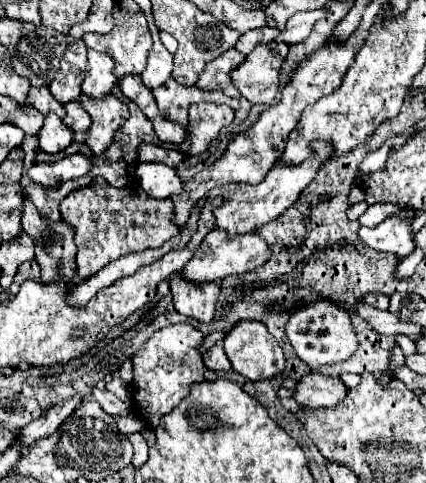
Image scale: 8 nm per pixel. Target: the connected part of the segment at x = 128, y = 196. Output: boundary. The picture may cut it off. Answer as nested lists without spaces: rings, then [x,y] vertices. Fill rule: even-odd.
[[[91,183],[83,189],[71,191],[61,201],[61,217],[75,229],[75,239],[79,245],[79,255],[85,255],[89,261],[79,273],[89,277],[99,271],[105,263],[119,259],[123,253],[143,251],[151,247],[161,247],[171,237],[179,235],[179,225],[173,223],[175,211],[171,199],[153,199],[143,191],[115,189],[109,183]],[[95,239],[95,241],[93,241]],[[121,241],[129,243],[129,251],[121,251]]]

